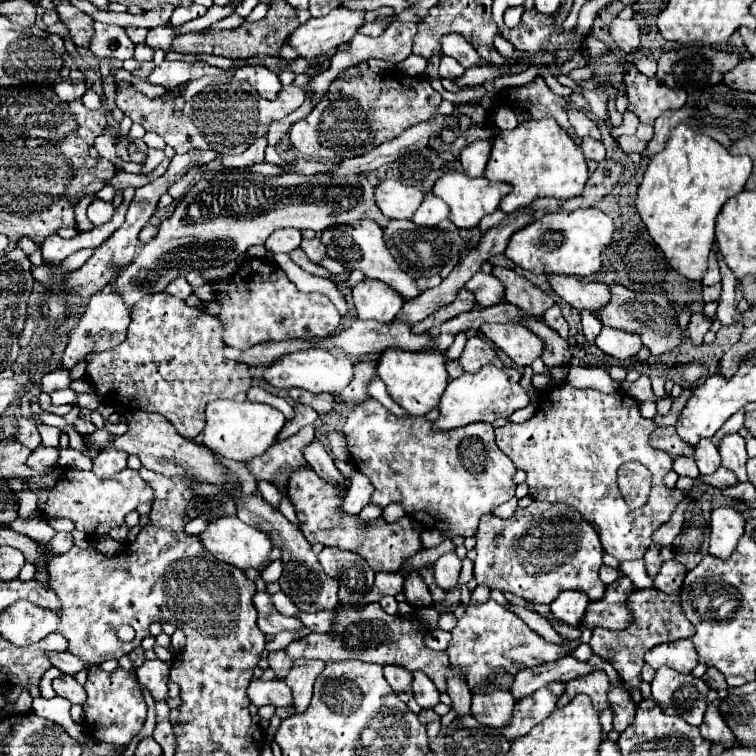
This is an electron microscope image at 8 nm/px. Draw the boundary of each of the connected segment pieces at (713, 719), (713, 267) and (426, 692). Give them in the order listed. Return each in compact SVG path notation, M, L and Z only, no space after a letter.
M708 706L706 714L704 714L704 722L700 724L700 732L702 732L702 738L710 740L710 742L722 742L726 748L734 746L734 734L728 730L720 710L716 706Z
M712 252L710 254L710 260L708 260L708 270L702 278L702 284L704 286L712 286L712 284L720 284L720 272L718 272L718 262L716 262L716 254Z
M414 672L412 680L412 692L416 702L422 708L434 708L440 702L440 692L436 690L434 682L424 674L424 672Z

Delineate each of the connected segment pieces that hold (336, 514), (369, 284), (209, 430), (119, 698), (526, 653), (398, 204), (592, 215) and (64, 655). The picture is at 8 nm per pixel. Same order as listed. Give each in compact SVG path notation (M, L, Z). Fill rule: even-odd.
M310 466L300 468L296 472L290 474L290 482L288 482L288 496L294 504L296 516L298 516L298 524L302 534L306 536L306 540L310 544L320 542L324 546L336 546L340 550L348 550L348 552L358 552L374 572L400 572L402 564L410 557L422 549L420 542L420 533L423 526L414 519L404 516L393 523L386 522L382 517L375 522L369 524L363 521L358 515L346 514L342 510L342 500L344 500L344 492L340 490L340 486L336 482L326 482L324 478L320 478Z
M374 278L358 282L352 288L352 298L360 320L376 320L384 324L392 322L404 304L396 290Z
M214 400L206 406L206 428L202 432L202 442L216 454L230 460L252 460L262 456L282 430L286 418L282 412L268 404L258 402L232 402L232 400Z
M90 666L84 688L88 694L88 700L82 704L86 716L84 718L86 734L96 742L110 742L116 746L130 744L130 740L138 736L146 720L146 702L142 688L138 686L136 674L126 672L124 668L116 668L114 672L104 672L100 666Z
M488 598L482 604L468 604L464 616L458 620L456 628L452 630L452 642L448 646L450 664L460 668L468 680L470 688L496 684L500 688L510 688L514 682L514 674L522 668L532 668L544 662L554 662L558 658L568 656L580 642L566 642L566 644L552 644L530 630L516 614Z
M384 180L374 188L374 198L386 218L410 220L414 216L414 210L418 210L422 204L424 194L418 188L404 186L402 182Z
M598 208L574 210L574 212L552 212L544 218L528 224L518 230L508 246L506 258L510 258L516 266L530 270L534 274L564 274L564 276L590 276L600 270L600 254L610 244L614 234L614 222Z
M68 650L66 652L54 652L54 654L48 654L50 656L50 662L54 668L58 668L60 672L64 674L78 674L82 668L86 668L84 662L80 662L78 658L74 658L74 654L70 654Z

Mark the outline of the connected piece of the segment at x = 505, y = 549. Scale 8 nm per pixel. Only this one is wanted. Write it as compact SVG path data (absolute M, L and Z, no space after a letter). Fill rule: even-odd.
M530 504L526 510L518 508L508 520L492 514L480 518L476 530L478 556L474 560L476 582L538 604L550 604L562 590L586 592L592 602L602 598L606 586L598 578L598 568L602 566L604 550L598 532L568 504L564 504L564 516L560 520L552 504L550 508Z

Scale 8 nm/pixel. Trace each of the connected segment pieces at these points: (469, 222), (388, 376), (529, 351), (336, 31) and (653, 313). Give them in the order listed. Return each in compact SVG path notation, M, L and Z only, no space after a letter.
M446 172L442 178L438 178L438 182L434 184L432 194L442 198L448 208L450 214L448 218L458 226L458 228L474 228L480 224L480 220L488 214L492 214L494 210L498 210L500 200L512 190L510 184L502 184L502 182L490 182L488 178L468 178L464 172Z
M384 350L376 358L376 374L386 384L390 398L400 404L410 416L424 416L438 406L444 388L448 386L448 372L442 352L404 352L404 350Z
M482 324L480 332L504 350L518 366L530 366L542 356L544 342L522 324Z
M334 8L330 14L320 18L310 18L298 30L290 34L292 48L298 50L300 58L314 60L320 54L330 52L332 48L350 42L350 38L366 24L366 12L356 12L348 8Z
M618 284L610 286L610 292L612 292L610 302L602 310L596 312L598 318L604 322L604 326L636 332L652 356L662 356L686 340L686 336L682 336L682 330L678 326L676 310L670 306L668 300L656 294L634 294L632 290Z

